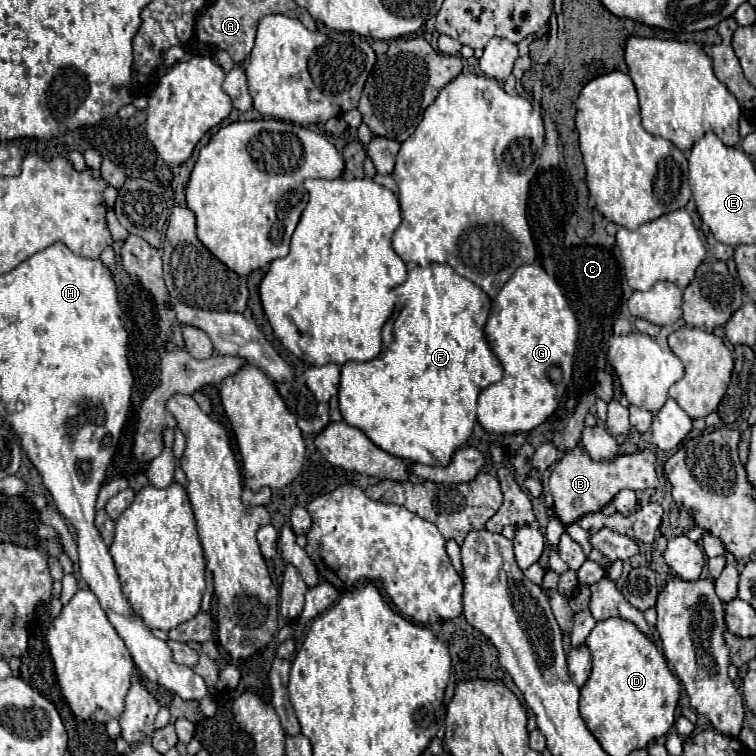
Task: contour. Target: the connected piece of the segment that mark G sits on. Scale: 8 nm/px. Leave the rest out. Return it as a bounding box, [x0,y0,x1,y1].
[478,265,578,435]

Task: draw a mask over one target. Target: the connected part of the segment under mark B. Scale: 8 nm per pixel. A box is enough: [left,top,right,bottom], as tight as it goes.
[550,391,660,525]

